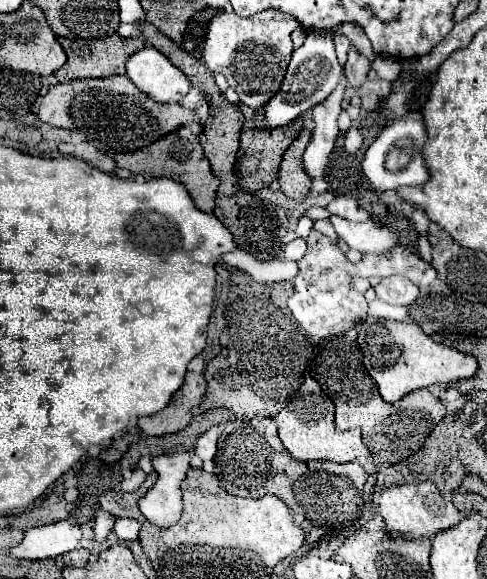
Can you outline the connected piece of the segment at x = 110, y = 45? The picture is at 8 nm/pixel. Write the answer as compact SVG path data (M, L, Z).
M117 34L103 36L103 40L57 40L57 42L63 46L67 54L67 62L63 64L63 68L55 72L55 78L59 82L69 82L77 78L109 78L113 74L125 74L127 58L145 46L141 38L121 38Z

